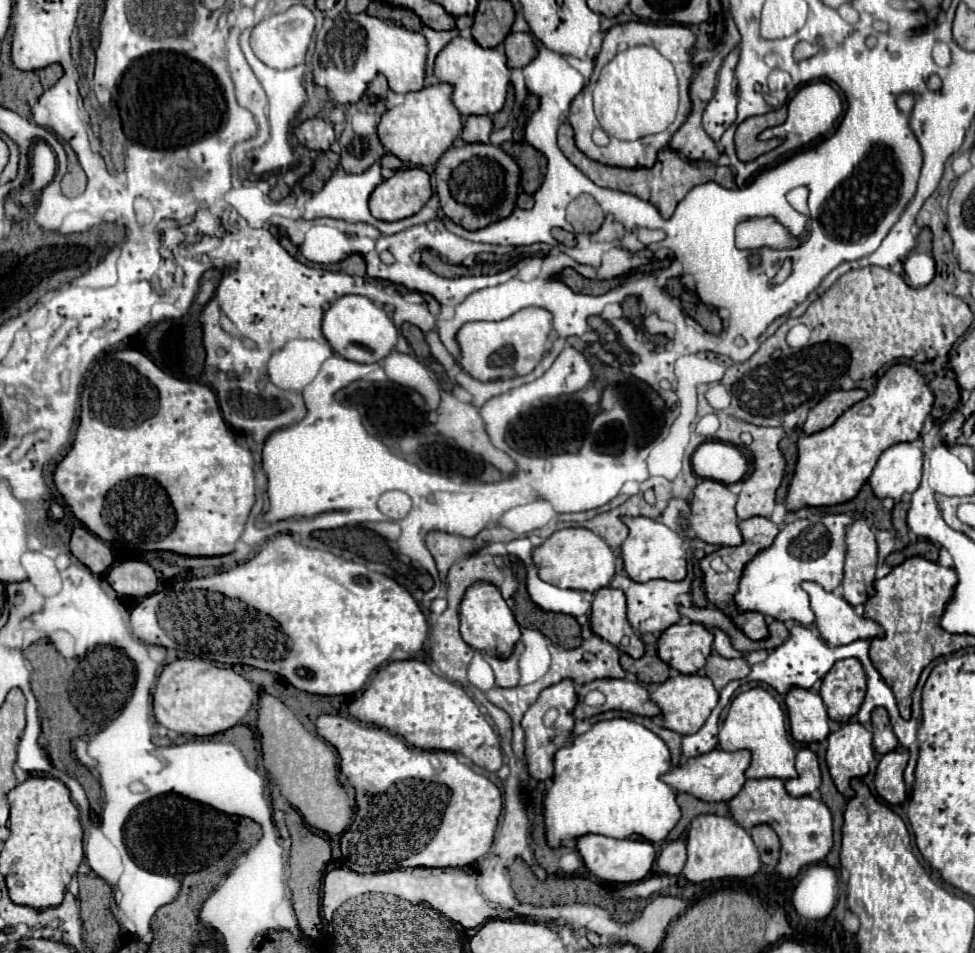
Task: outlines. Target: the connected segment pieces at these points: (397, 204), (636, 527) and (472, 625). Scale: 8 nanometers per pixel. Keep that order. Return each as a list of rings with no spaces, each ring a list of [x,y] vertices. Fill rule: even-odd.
[[[419,167],[399,169],[375,187],[369,197],[369,209],[375,219],[399,221],[415,215],[429,201],[431,193],[427,171]]]
[[[623,517],[623,523],[629,527],[629,535],[621,545],[621,557],[627,575],[633,581],[651,581],[651,579],[667,579],[681,581],[687,575],[687,559],[681,549],[681,535],[671,531],[667,525],[649,519],[649,517]]]
[[[475,581],[465,591],[459,613],[461,613],[461,635],[471,647],[481,649],[481,651],[491,651],[501,657],[509,657],[511,649],[515,647],[515,643],[521,637],[521,629],[509,609],[509,605],[501,597],[499,587],[495,587],[493,583],[487,583],[487,581]]]

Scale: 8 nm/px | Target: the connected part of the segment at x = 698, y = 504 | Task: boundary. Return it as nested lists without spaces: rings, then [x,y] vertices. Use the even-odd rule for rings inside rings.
[[[703,479],[703,483],[699,483],[693,489],[693,497],[691,497],[691,503],[689,503],[689,519],[687,519],[689,529],[703,543],[713,543],[713,545],[719,545],[719,547],[741,545],[743,537],[741,537],[739,527],[737,527],[739,519],[735,515],[735,501],[737,501],[737,495],[725,483],[719,483],[719,481],[713,481],[713,479]]]

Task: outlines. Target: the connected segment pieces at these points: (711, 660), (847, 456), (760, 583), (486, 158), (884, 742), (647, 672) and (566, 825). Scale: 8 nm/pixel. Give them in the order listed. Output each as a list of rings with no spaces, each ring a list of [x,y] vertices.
[[[715,651],[707,657],[705,675],[713,681],[717,691],[721,691],[733,679],[743,679],[747,673],[749,673],[749,663],[745,659],[725,659]]]
[[[911,365],[889,367],[877,381],[875,391],[847,409],[831,427],[799,437],[799,457],[785,499],[787,509],[797,511],[807,505],[837,505],[853,499],[885,449],[919,437],[931,407],[933,391],[917,369]]]
[[[827,513],[787,523],[777,533],[775,541],[743,567],[739,589],[735,593],[739,613],[757,611],[777,621],[793,619],[801,625],[811,625],[815,615],[809,609],[807,593],[801,589],[801,581],[815,581],[827,591],[833,591],[841,583],[845,561],[845,529],[851,521],[853,517],[849,515]]]
[[[473,143],[463,145],[449,151],[449,177],[447,177],[447,153],[439,159],[439,165],[435,173],[439,179],[447,179],[447,191],[441,191],[441,209],[443,213],[457,225],[475,231],[483,229],[499,219],[505,219],[515,209],[517,193],[519,193],[519,167],[517,163],[495,145],[485,143]]]
[[[875,707],[871,713],[871,725],[873,725],[873,747],[877,753],[885,755],[891,749],[897,749],[897,737],[891,729],[889,715],[883,707]]]
[[[647,633],[641,639],[645,643],[645,655],[641,659],[631,659],[629,655],[623,653],[621,667],[629,673],[635,673],[641,683],[663,683],[671,675],[671,669],[657,655],[657,647],[655,647],[657,639]]]
[[[611,719],[611,721],[599,721],[595,723],[595,727],[591,727],[587,733],[583,735],[577,735],[573,739],[573,745],[571,747],[561,747],[557,753],[555,753],[555,775],[553,775],[553,785],[549,789],[549,795],[545,799],[545,827],[547,827],[547,841],[549,845],[557,847],[561,845],[565,839],[579,839],[581,835],[587,835],[587,833],[597,833],[597,835],[605,835],[605,837],[615,837],[615,839],[625,839],[629,835],[641,835],[643,839],[647,841],[663,841],[669,831],[675,827],[675,823],[679,821],[681,817],[681,811],[679,811],[679,805],[675,801],[675,791],[661,781],[661,775],[667,773],[671,767],[671,757],[669,757],[669,749],[667,745],[653,733],[649,731],[647,727],[635,723],[635,721],[629,721],[629,719]]]

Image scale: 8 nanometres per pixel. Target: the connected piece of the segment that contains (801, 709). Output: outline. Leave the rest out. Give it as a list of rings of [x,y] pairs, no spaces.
[[[791,687],[785,695],[785,705],[789,715],[789,729],[795,741],[815,743],[827,737],[829,717],[819,693],[813,693],[811,689]]]

